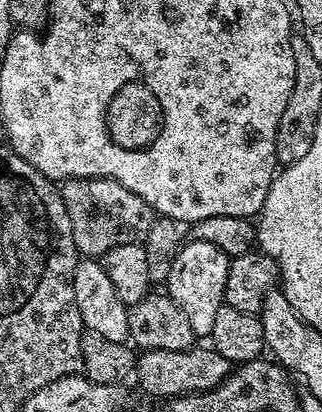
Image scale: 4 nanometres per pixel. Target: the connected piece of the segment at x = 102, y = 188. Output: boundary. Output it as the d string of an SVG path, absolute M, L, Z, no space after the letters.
M70 179L63 184L64 204L70 213L74 245L84 257L102 257L114 245L143 243L154 220L152 208L130 193L117 179Z

